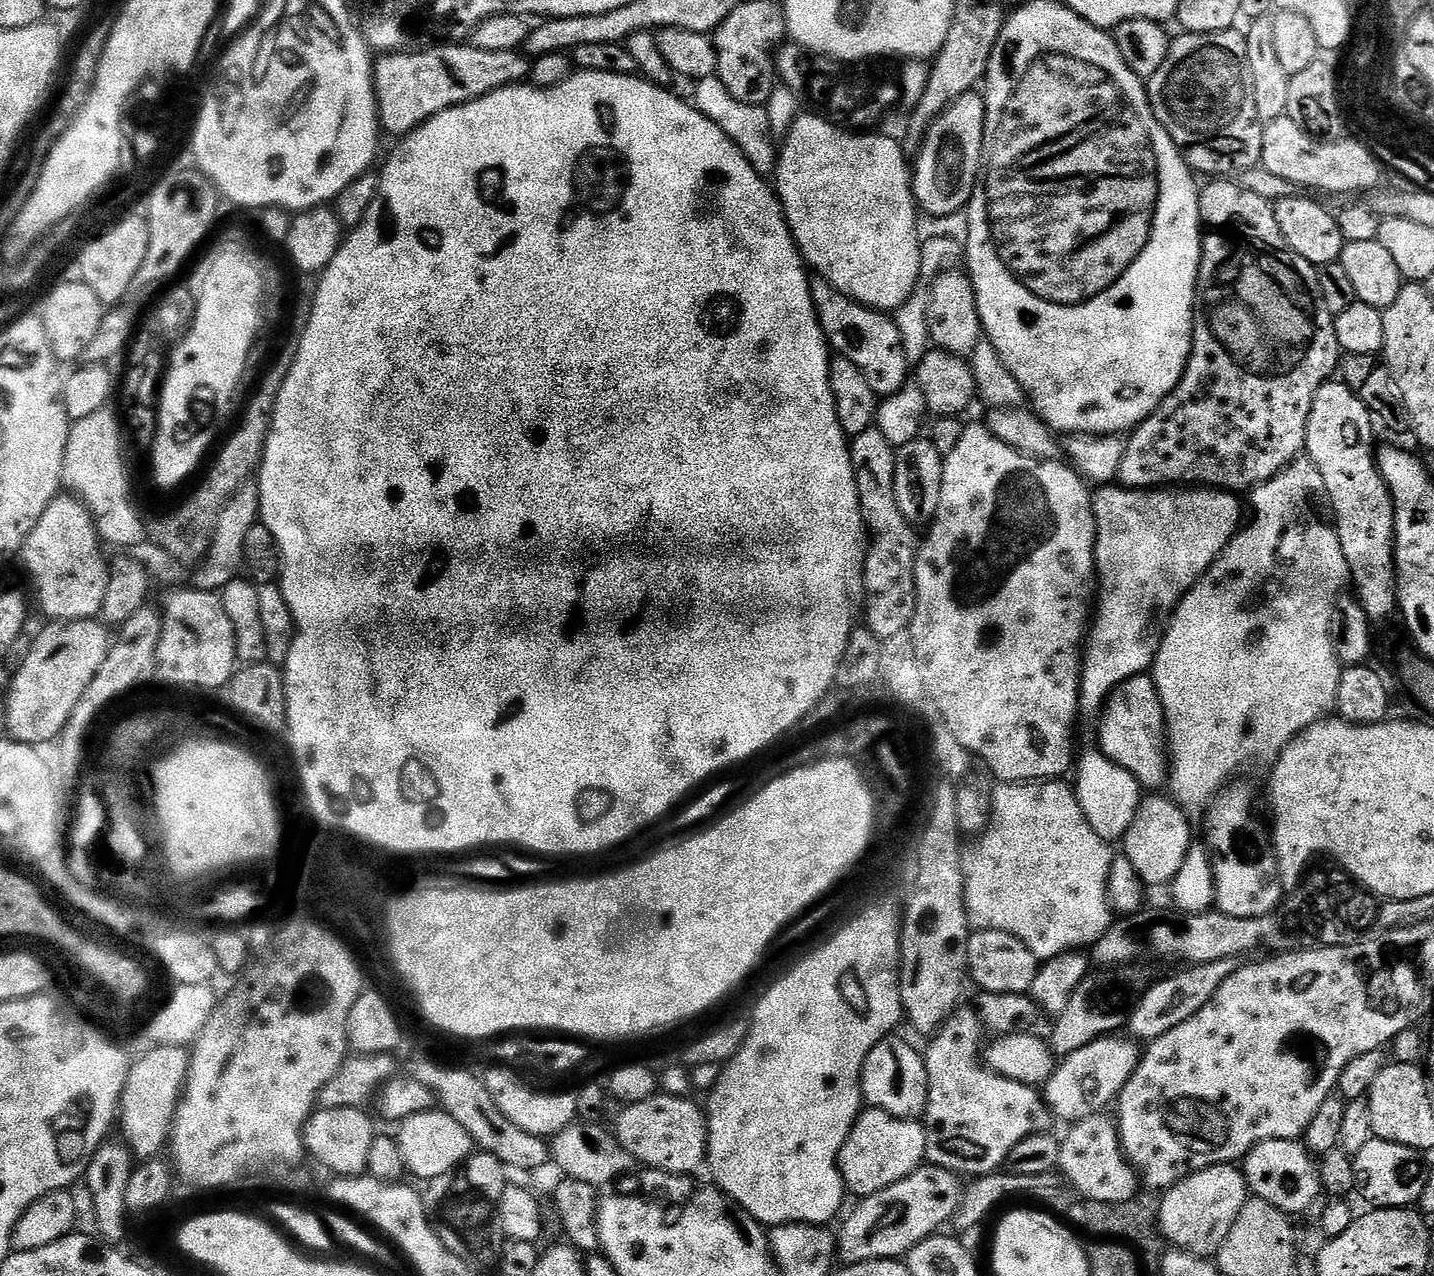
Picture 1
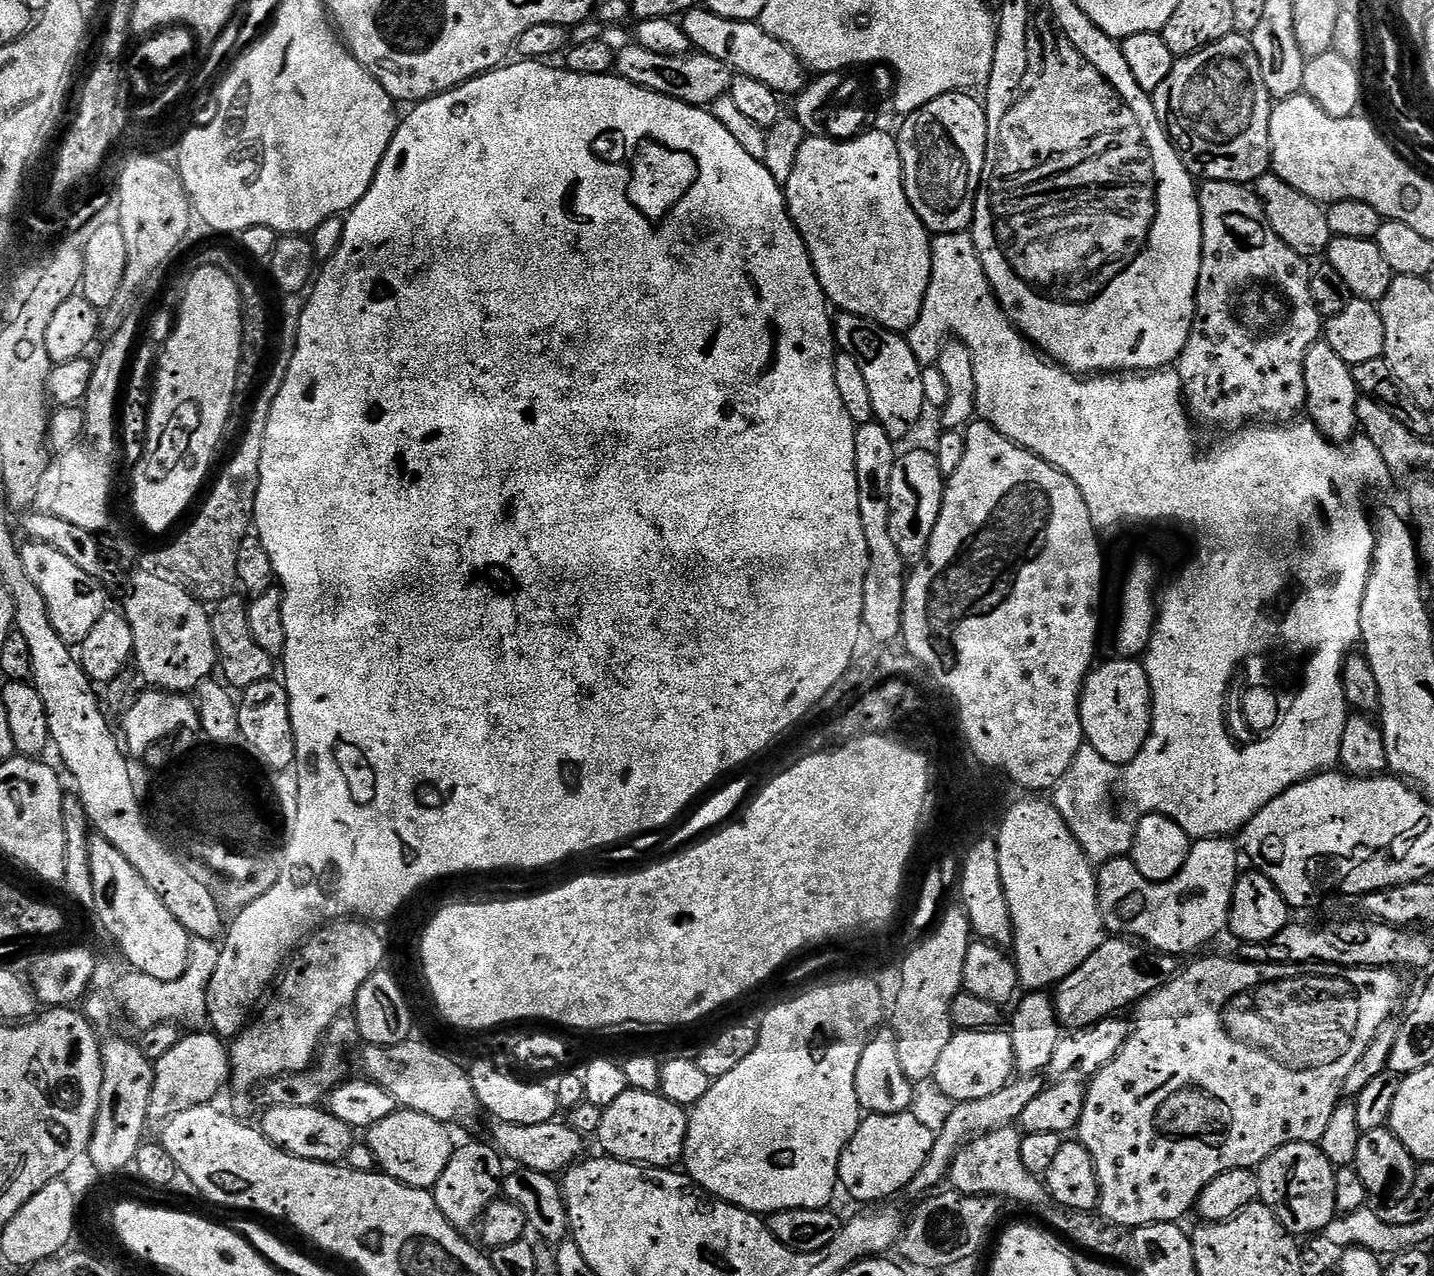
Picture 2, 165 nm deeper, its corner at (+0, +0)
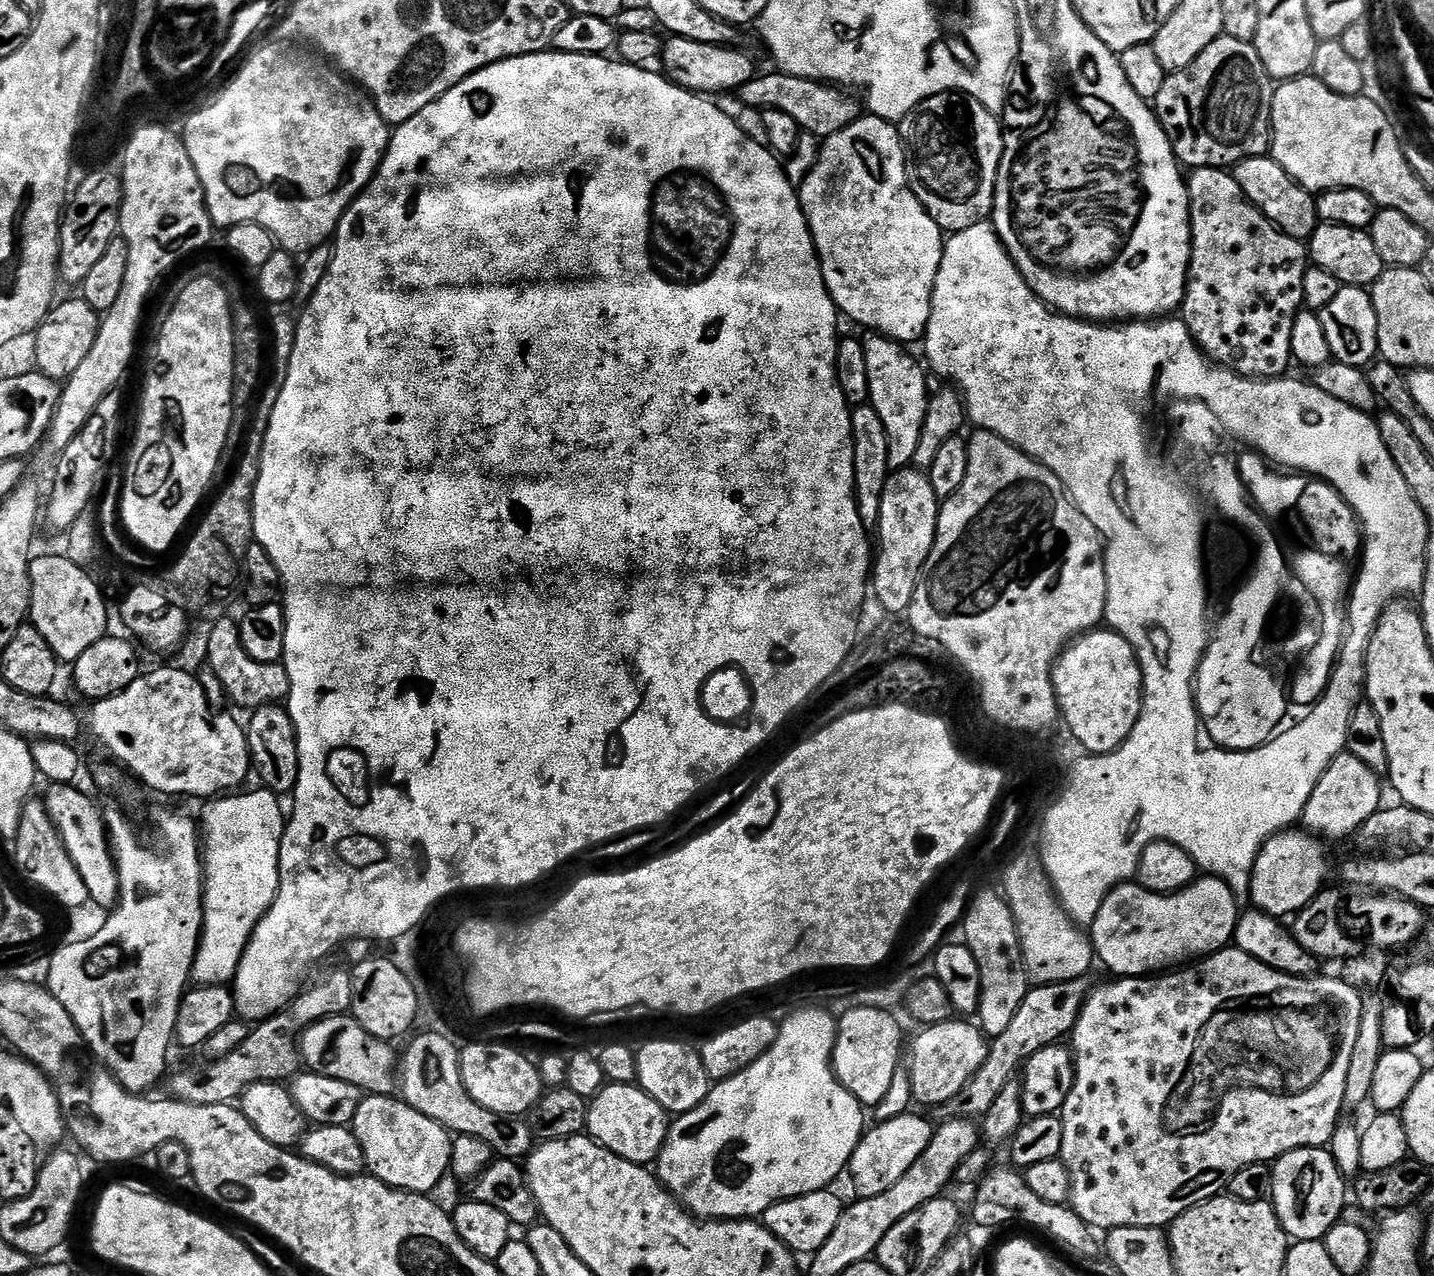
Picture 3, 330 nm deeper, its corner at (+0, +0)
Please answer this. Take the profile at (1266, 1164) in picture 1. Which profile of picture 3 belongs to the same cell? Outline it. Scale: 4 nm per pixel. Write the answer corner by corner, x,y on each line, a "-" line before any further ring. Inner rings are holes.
1327,1147
1290,1150
1274,1161
1272,1173
1274,1194
1270,1203
1284,1232
1293,1241
1323,1241
1324,1235
1340,1223
1345,1215
1344,1203
1350,1200
1349,1185
1344,1185
1346,1178
1338,1170
1331,1151

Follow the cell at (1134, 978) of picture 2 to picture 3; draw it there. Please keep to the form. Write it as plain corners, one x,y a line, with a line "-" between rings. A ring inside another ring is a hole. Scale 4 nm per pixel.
1087,979
1058,982
1057,984
1042,984
1029,987
1022,1006
1018,1006
1018,1014
1002,1034
991,1037
988,1045
988,1057
982,1064
982,1070
950,1098
950,1102
939,1105
939,1119
945,1120
975,1120
979,1121
990,1110
990,1105
998,1099
1002,1086
1010,1082
1021,1071
1022,1065
1038,1050
1063,1041
1078,1022
1084,1001
1088,999
1090,984

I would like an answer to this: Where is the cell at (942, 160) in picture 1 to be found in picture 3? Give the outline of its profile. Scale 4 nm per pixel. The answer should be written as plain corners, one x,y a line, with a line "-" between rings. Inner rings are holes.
951,92
926,98
904,117
902,139
904,162
908,166
908,185
930,218
934,218
945,233
961,232
975,224
985,223
991,217
998,166
1004,153
1004,133
1001,121
993,112
986,110
976,100

